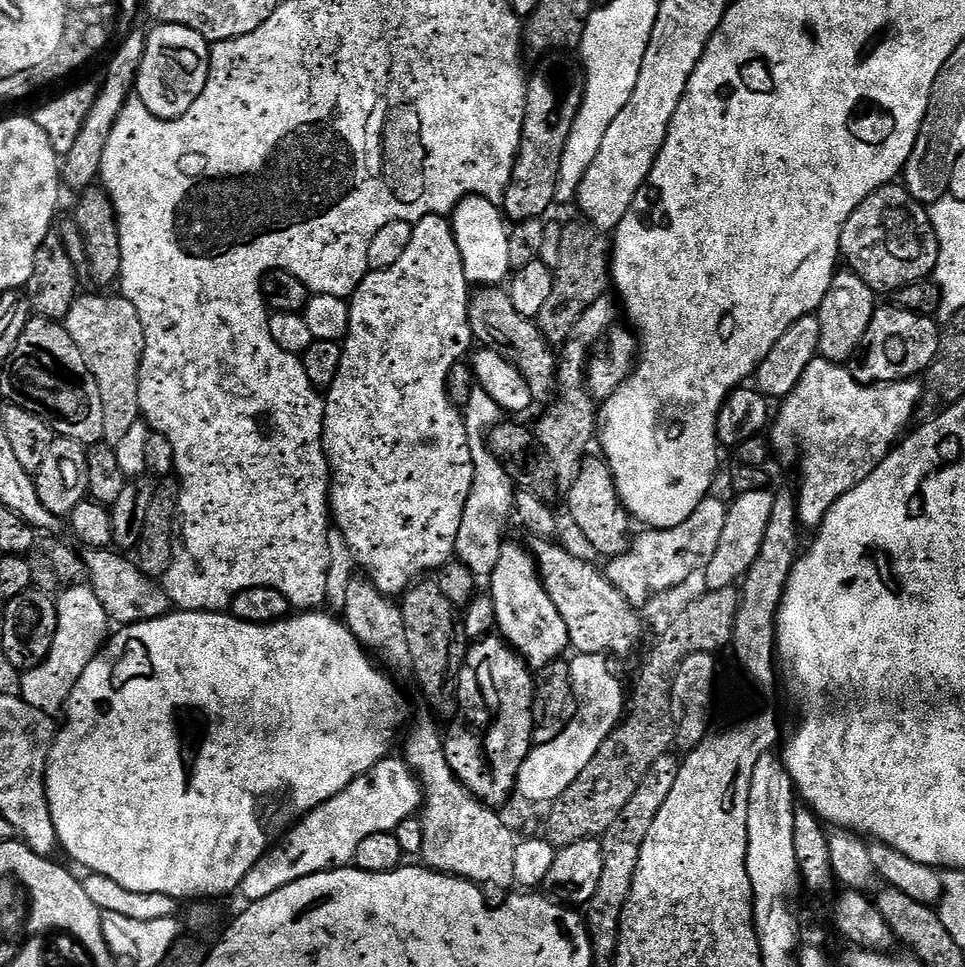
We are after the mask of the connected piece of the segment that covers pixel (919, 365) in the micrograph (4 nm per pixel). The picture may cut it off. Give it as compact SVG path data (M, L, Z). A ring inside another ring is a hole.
M895 306L877 307L862 342L846 367L859 384L893 384L896 380L911 380L927 373L938 354L941 329L930 316L920 316Z

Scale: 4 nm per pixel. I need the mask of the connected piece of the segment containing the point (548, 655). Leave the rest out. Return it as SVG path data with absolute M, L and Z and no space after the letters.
M504 542L490 583L499 635L524 659L529 669L543 670L549 664L557 663L563 657L560 655L569 651L568 631L566 622L562 622L562 614L558 614L558 606L550 602L550 594L546 594L544 584L540 581L535 559L529 553L527 556L518 545Z

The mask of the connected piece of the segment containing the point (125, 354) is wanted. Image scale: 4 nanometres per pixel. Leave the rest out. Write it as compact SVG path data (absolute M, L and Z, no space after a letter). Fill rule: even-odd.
M96 294L100 296L84 296L77 295L74 306L70 306L70 314L62 322L64 328L70 334L70 338L74 338L74 346L78 346L78 350L82 350L82 358L86 358L86 366L90 370L90 374L94 374L94 382L98 382L98 394L102 394L102 430L104 431L103 443L115 446L121 442L122 438L134 427L135 423L142 420L140 414L140 403L138 402L138 382L140 381L140 363L142 362L142 354L144 353L144 331L142 330L142 318L138 318L138 310L134 310L134 306L129 300L124 299L123 295L104 296L108 294Z

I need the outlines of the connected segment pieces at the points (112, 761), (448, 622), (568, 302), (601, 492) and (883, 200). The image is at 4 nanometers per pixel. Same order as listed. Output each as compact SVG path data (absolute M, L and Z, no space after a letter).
M172 610L167 616L157 620L147 620L141 624L129 624L121 627L117 632L120 633L117 636L115 633L105 643L100 653L94 658L94 662L90 662L90 666L86 666L86 674L82 674L82 678L78 678L78 686L74 686L74 690L70 694L66 705L68 721L62 724L62 727L57 731L56 738L52 742L52 748L48 751L44 785L46 786L48 805L59 847L65 848L71 859L82 862L82 866L86 866L92 873L97 872L106 878L114 878L114 882L118 882L118 886L122 886L126 890L134 890L138 894L154 894L155 892L166 894L173 896L178 902L188 902L193 898L220 898L216 896L224 896L227 892L234 891L235 888L237 891L243 885L248 871L263 858L265 852L273 847L274 842L279 840L281 835L287 832L293 824L303 820L308 813L318 806L322 806L330 798L334 798L334 794L346 790L346 786L350 786L350 782L354 782L360 776L365 776L379 760L385 759L391 753L388 751L391 750L392 743L396 740L396 731L400 728L400 700L396 697L395 686L392 685L391 678L393 679L393 677L383 667L378 666L377 661L356 641L354 634L348 629L348 625L344 623L343 619L337 618L327 611L316 610L311 614L292 614L285 619L271 622L253 622L240 620L238 617L224 612Z
M432 578L413 584L404 593L400 609L406 626L406 642L410 645L414 677L420 683L429 706L434 711L451 717L458 708L456 687L470 647L470 641L464 633L461 613L442 594L437 581Z
M587 222L580 224L568 224L560 232L560 241L556 244L556 264L552 268L552 289L550 298L542 305L542 310L538 317L540 333L544 339L553 346L559 346L570 338L570 330L574 330L574 322L582 318L599 296L605 295L610 288L610 240L607 235L598 234L596 229Z
M589 455L580 463L580 473L567 488L568 512L576 523L578 531L584 535L584 540L603 558L620 556L630 547L628 531L634 528L633 521L620 501L616 483L612 472L608 468L608 461L599 455Z
M893 182L870 194L850 214L840 235L840 254L847 271L858 274L877 294L895 294L902 286L927 281L938 262L938 238L925 205L914 203L908 189Z

